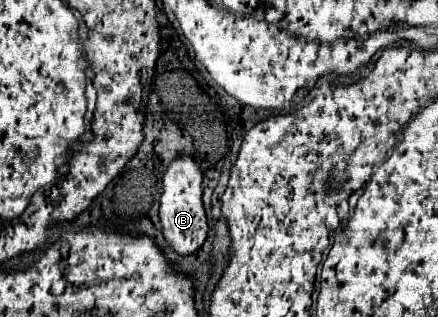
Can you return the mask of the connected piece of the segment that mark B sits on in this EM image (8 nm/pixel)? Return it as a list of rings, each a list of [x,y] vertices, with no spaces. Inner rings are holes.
[[[180,152],[166,168],[162,176],[162,196],[160,196],[160,220],[162,232],[172,250],[182,256],[196,252],[208,234],[206,212],[202,206],[202,168],[194,160],[194,156]]]

